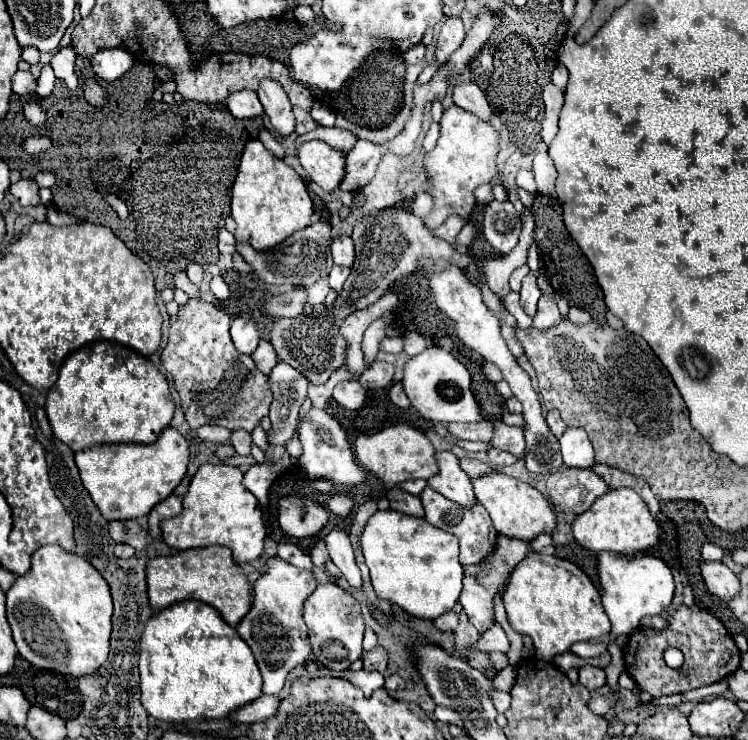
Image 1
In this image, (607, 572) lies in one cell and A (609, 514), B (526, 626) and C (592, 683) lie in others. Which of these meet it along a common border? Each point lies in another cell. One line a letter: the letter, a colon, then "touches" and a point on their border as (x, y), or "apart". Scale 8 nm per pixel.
A: touches (621, 556)
B: touches (602, 604)
C: touches (606, 676)

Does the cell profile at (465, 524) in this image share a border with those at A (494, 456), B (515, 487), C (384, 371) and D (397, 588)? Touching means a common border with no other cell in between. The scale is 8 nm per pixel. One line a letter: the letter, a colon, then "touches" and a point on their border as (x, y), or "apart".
A: apart
B: touches (489, 517)
C: apart
D: touches (452, 534)

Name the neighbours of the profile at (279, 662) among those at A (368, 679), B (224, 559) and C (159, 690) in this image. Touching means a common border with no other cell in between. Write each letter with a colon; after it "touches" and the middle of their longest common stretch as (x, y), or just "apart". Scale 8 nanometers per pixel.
A: apart
B: touches (247, 608)
C: touches (254, 658)

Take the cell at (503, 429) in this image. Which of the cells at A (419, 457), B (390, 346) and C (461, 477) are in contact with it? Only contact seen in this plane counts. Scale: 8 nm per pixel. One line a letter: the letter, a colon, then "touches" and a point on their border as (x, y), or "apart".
A: apart
B: apart
C: apart

